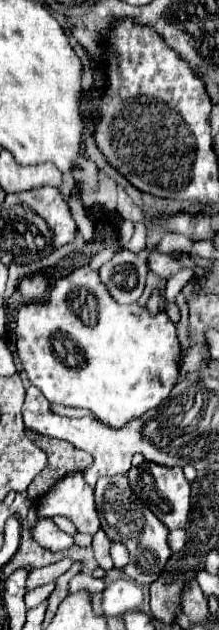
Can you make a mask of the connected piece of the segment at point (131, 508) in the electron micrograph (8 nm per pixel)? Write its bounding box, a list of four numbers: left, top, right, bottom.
[95,474,171,586]

